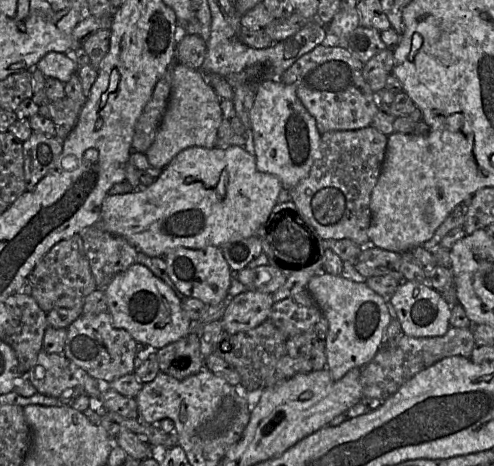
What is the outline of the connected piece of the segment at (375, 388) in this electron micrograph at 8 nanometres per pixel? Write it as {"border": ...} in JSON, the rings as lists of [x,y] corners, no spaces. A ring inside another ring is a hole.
{"border":[[[448,329],[445,335],[439,337],[417,338],[401,334],[392,340],[385,340],[373,359],[361,368],[360,386],[363,397],[374,397],[381,401],[394,394],[404,383],[415,374],[447,357],[471,357],[476,343],[472,329]]]}

